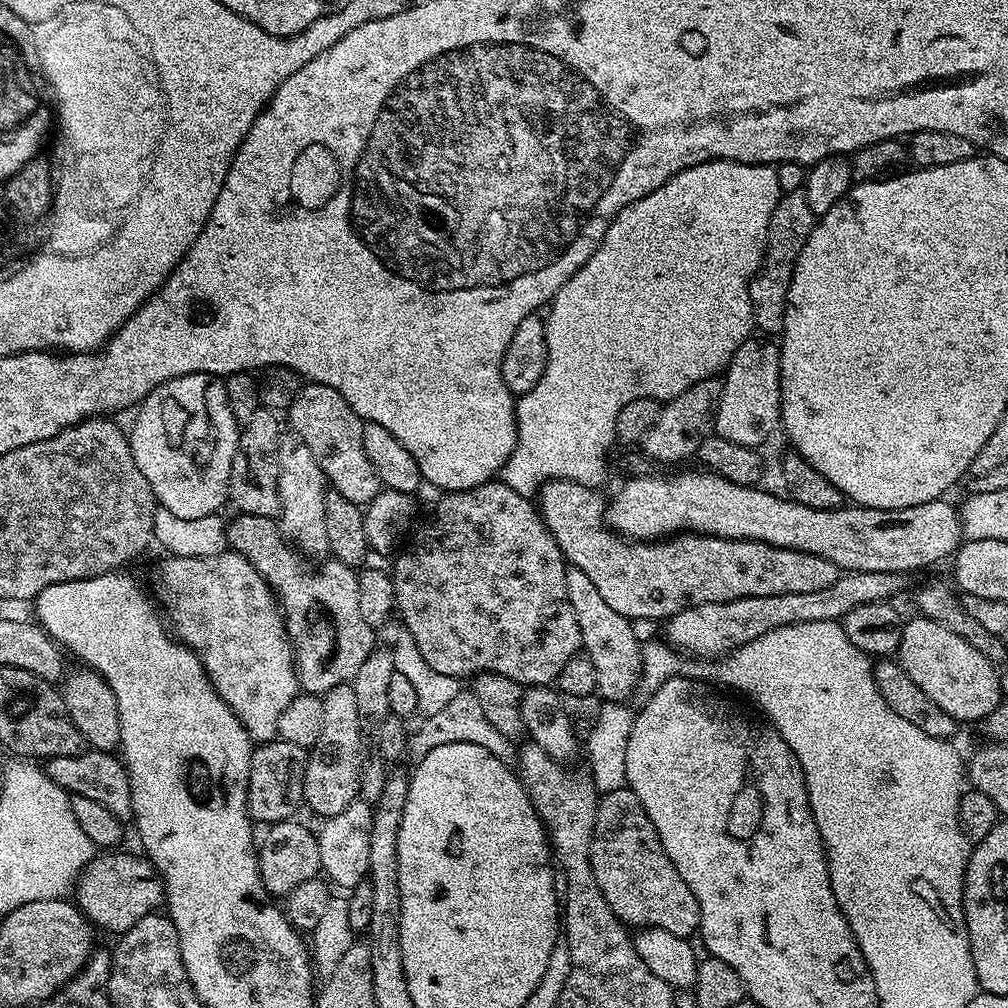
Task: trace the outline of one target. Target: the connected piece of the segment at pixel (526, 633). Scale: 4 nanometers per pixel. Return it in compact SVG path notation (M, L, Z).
M489 482L470 490L441 495L438 503L431 505L429 512L432 513L425 518L424 525L411 533L412 541L409 542L408 549L397 558L396 565L390 568L390 575L396 587L395 611L405 628L413 635L418 650L430 664L430 668L438 674L457 678L471 678L482 672L493 672L502 674L521 686L551 685L558 674L562 674L562 666L566 666L570 658L577 656L582 645L578 618L574 618L574 606L570 606L570 598L566 594L566 561L558 542L552 537L552 531L544 525L539 507L529 497L510 490L510 486L503 482Z

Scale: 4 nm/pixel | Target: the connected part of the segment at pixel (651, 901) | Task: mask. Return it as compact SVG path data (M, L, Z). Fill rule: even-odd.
M627 786L603 793L596 801L590 866L594 866L594 878L598 882L598 890L602 890L602 898L606 898L610 910L614 910L616 917L625 926L636 930L661 928L685 938L691 937L699 929L700 911L694 894L690 894L690 886L686 886L686 882L682 882L682 874L674 870L674 862L670 862L662 846L658 830L654 830L654 822L650 822L646 810L642 810L638 794L634 794Z

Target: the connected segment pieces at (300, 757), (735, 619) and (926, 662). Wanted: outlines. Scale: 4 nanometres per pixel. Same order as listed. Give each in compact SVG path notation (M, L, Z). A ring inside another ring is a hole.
M279 738L260 742L253 747L248 775L248 814L253 821L271 826L283 820L293 819L304 804L304 768L308 764L308 752L294 742Z
M849 572L847 574L837 575L836 581L830 586L826 586L826 590L814 590L810 594L774 594L773 596L751 596L750 598L742 598L741 600L731 600L730 602L722 602L721 604L699 604L693 608L687 608L682 610L678 614L668 617L666 623L663 625L666 635L667 643L672 648L679 650L681 653L689 652L692 656L712 656L708 658L719 658L728 655L729 652L733 652L735 648L741 648L746 646L748 642L754 642L756 638L762 638L764 634L770 634L770 630L778 630L782 626L790 626L791 624L801 624L802 622L826 622L827 620L839 620L843 621L844 616L850 610L854 610L854 606L862 606L863 604L869 604L870 602L878 602L883 600L885 602L891 601L892 596L896 596L904 587L908 584L909 577L903 572Z
M917 615L915 619L909 619L902 630L898 653L898 662L902 670L906 670L906 674L914 678L914 683L922 690L922 694L926 694L926 698L930 698L930 702L938 702L938 706L942 706L942 710L946 710L946 714L953 716L957 722L983 720L986 714L990 714L990 710L994 710L1002 702L997 665L987 660L977 648L970 646L966 638L954 634L954 630L946 630L946 626L922 615Z

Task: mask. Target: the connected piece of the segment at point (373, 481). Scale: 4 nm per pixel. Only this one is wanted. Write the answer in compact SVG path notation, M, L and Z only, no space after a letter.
M305 383L298 398L294 398L294 402L286 409L286 424L292 427L289 429L297 438L310 446L310 454L318 458L318 466L322 466L322 474L331 491L342 494L346 502L367 506L382 491L381 482L362 446L365 421L353 410L350 402L338 394L338 390L321 384Z

